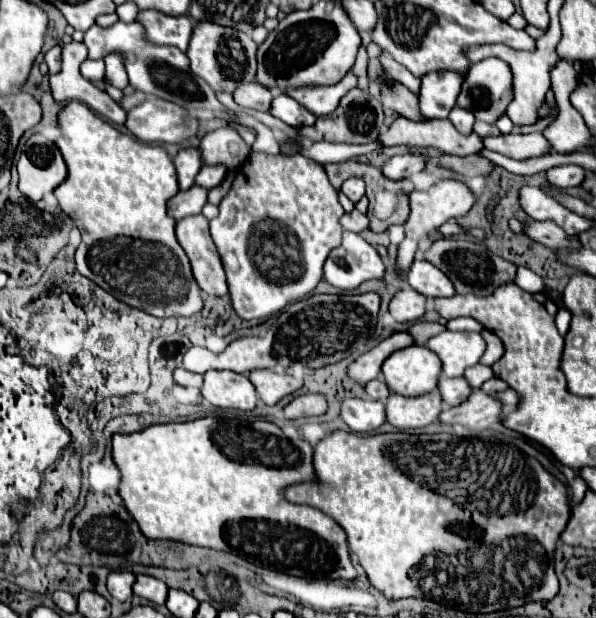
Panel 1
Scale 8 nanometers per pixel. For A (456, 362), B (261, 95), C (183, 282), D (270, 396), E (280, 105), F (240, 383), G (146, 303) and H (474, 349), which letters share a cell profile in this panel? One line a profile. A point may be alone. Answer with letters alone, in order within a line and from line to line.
A H
B
C G
D
E
F

